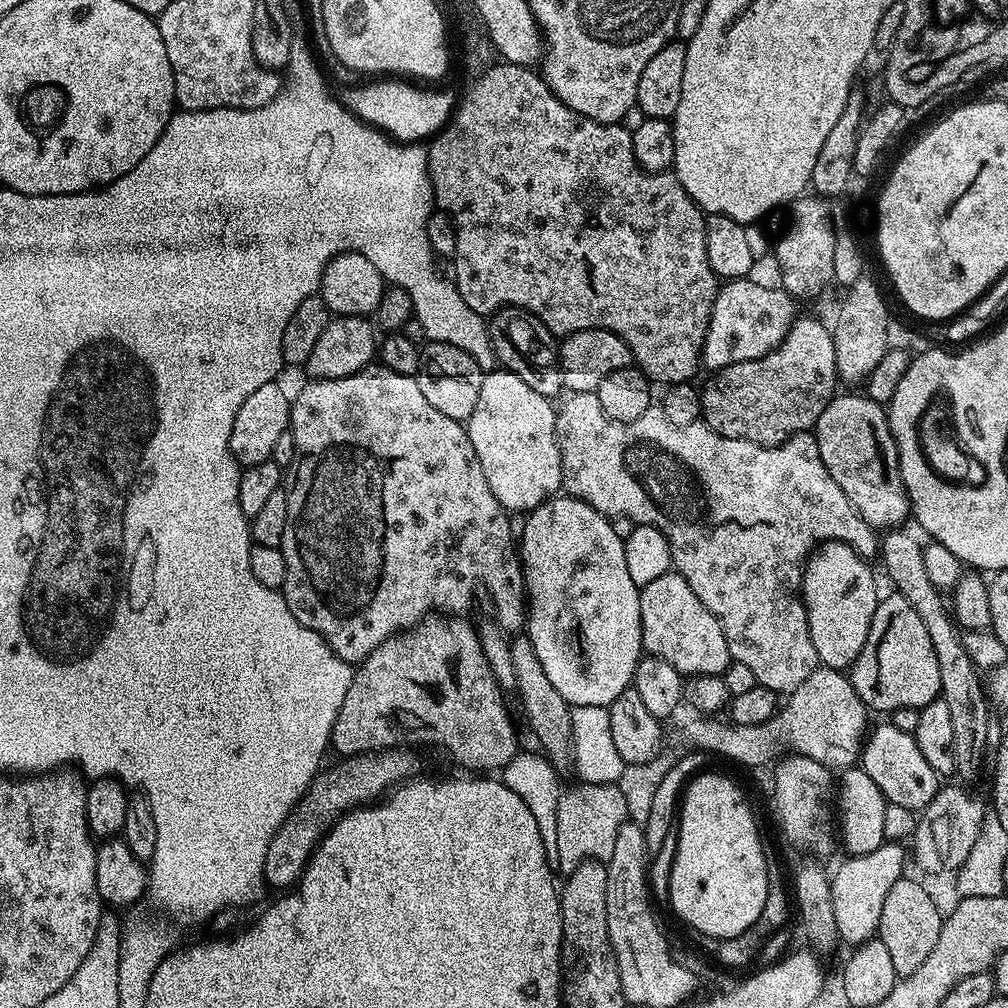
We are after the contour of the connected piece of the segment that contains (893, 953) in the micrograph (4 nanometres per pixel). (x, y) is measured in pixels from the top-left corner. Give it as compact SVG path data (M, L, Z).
M901 878L890 886L890 894L886 894L886 902L882 906L882 918L878 929L878 939L886 942L886 951L894 962L897 977L903 978L914 974L922 962L930 955L938 943L938 930L942 930L944 916L932 896L916 880Z

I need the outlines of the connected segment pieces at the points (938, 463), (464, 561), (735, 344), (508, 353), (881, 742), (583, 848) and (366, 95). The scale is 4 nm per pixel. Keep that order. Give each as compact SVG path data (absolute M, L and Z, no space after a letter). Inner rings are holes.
M930 406L922 410L920 416L909 422L908 436L912 447L920 455L921 461L928 467L929 473L941 484L962 490L978 490L987 481L987 467L976 452L963 441L960 425L951 407L936 408Z
M369 366L346 378L312 380L297 396L290 400L292 418L290 431L294 434L294 458L286 470L286 534L282 534L280 549L286 558L286 582L282 589L285 609L301 628L314 630L324 642L338 654L340 660L353 666L359 665L382 642L398 632L411 630L429 614L464 614L472 604L480 584L492 599L494 620L504 632L516 634L526 624L526 593L524 569L518 555L518 540L512 536L512 520L508 509L503 508L482 474L482 462L474 454L474 446L468 437L468 429L454 418L446 418L422 394L415 376L398 374L383 366Z
M756 278L727 281L717 291L704 335L703 367L719 370L770 354L792 329L792 305L793 298L780 286L771 288L768 284L759 284Z
M502 308L492 313L487 325L497 361L507 371L518 374L518 378L522 378L530 390L538 390L538 394L549 398L561 395L564 379L560 373L558 340L537 316L523 312L521 308Z
M884 722L884 724L880 724L875 728L876 725L867 733L862 749L864 772L870 774L870 778L874 778L878 790L882 790L887 803L906 806L910 811L919 813L934 798L934 794L940 791L942 787L941 777L932 769L930 762L926 762L926 758L922 758L922 750L918 750L916 737L913 733L898 730L891 722Z
M579 783L570 790L565 789L559 798L556 812L557 849L561 875L567 876L583 864L585 860L607 861L614 854L618 830L627 823L626 800L617 783L586 784Z
M383 79L384 82L374 82L364 86L350 89L342 102L349 112L355 113L357 117L373 127L379 128L389 137L405 143L417 143L425 141L436 135L449 120L458 103L457 93L450 89L424 90L412 86L410 82Z

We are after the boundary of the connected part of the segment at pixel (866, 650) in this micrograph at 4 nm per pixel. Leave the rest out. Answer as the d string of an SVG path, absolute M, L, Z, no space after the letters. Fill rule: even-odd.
M891 594L877 603L874 618L870 622L870 634L866 634L866 646L862 646L862 654L852 663L850 679L858 698L864 707L873 713L890 714L899 708L926 707L931 700L940 694L940 675L938 674L938 658L934 658L934 642L930 642L930 634L918 618L918 610L906 602L899 594Z

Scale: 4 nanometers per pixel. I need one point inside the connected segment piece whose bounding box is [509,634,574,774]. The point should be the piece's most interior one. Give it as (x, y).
(549, 716)

